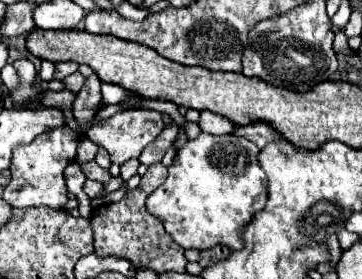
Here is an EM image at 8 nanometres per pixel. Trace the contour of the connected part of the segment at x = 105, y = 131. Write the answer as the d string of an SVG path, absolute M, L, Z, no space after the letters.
M135 108L135 110L125 110L125 112L111 116L111 118L95 122L93 126L89 126L85 130L85 138L89 138L93 144L105 148L115 164L123 164L131 158L139 158L143 148L149 142L153 142L163 128L165 128L165 124L163 124L159 112L147 110L147 108Z

